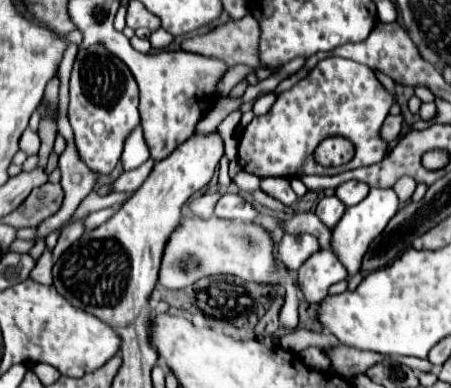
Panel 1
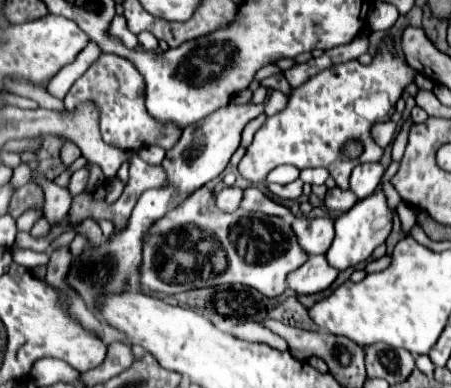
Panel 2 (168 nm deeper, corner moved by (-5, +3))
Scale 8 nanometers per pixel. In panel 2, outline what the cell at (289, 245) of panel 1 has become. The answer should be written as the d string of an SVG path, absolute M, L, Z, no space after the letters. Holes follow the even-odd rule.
M295 217L293 231L301 243L301 247L309 255L325 253L333 241L333 219L331 217Z

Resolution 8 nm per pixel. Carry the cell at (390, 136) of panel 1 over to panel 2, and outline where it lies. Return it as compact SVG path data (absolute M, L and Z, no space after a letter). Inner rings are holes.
M393 121L379 123L379 125L375 125L375 129L371 129L371 137L375 137L375 143L377 143L377 145L387 147L387 145L393 141L395 127L397 127L397 125L395 125Z

